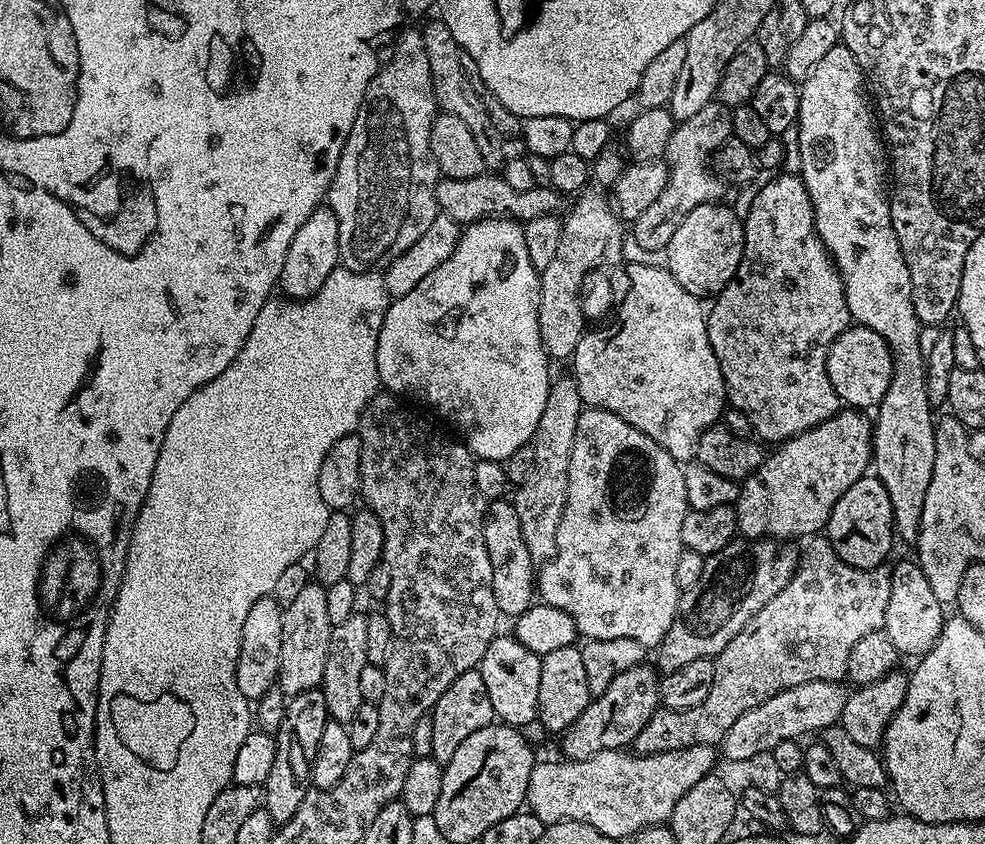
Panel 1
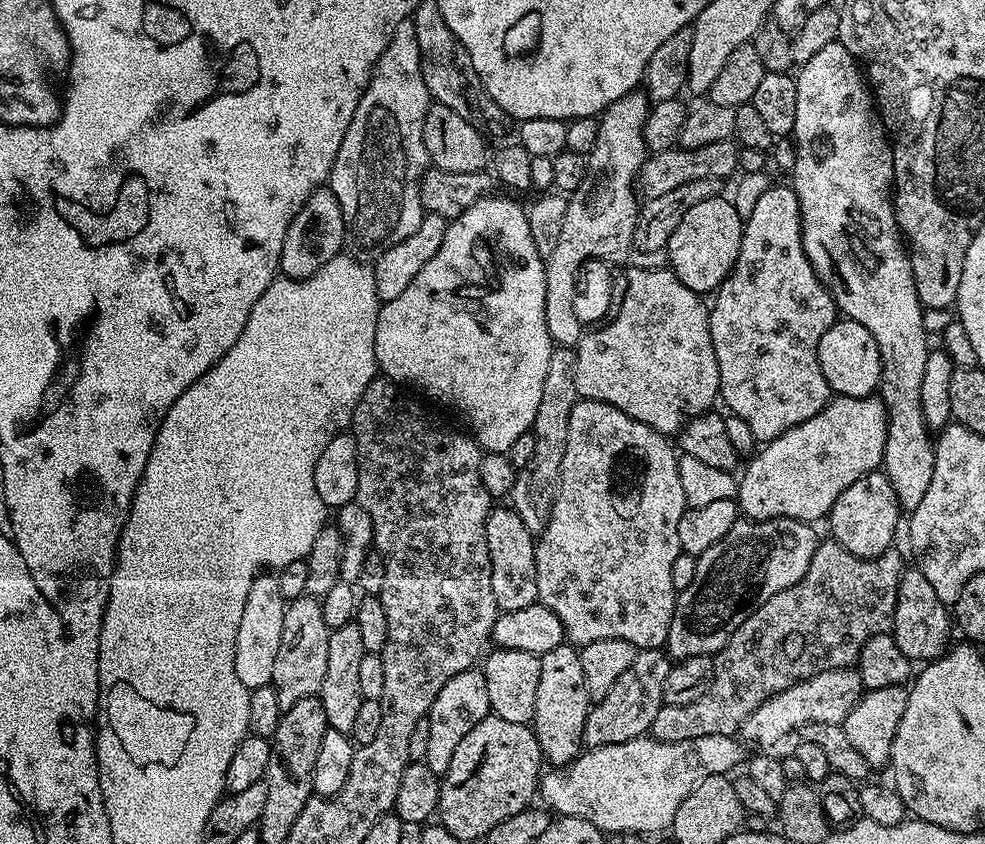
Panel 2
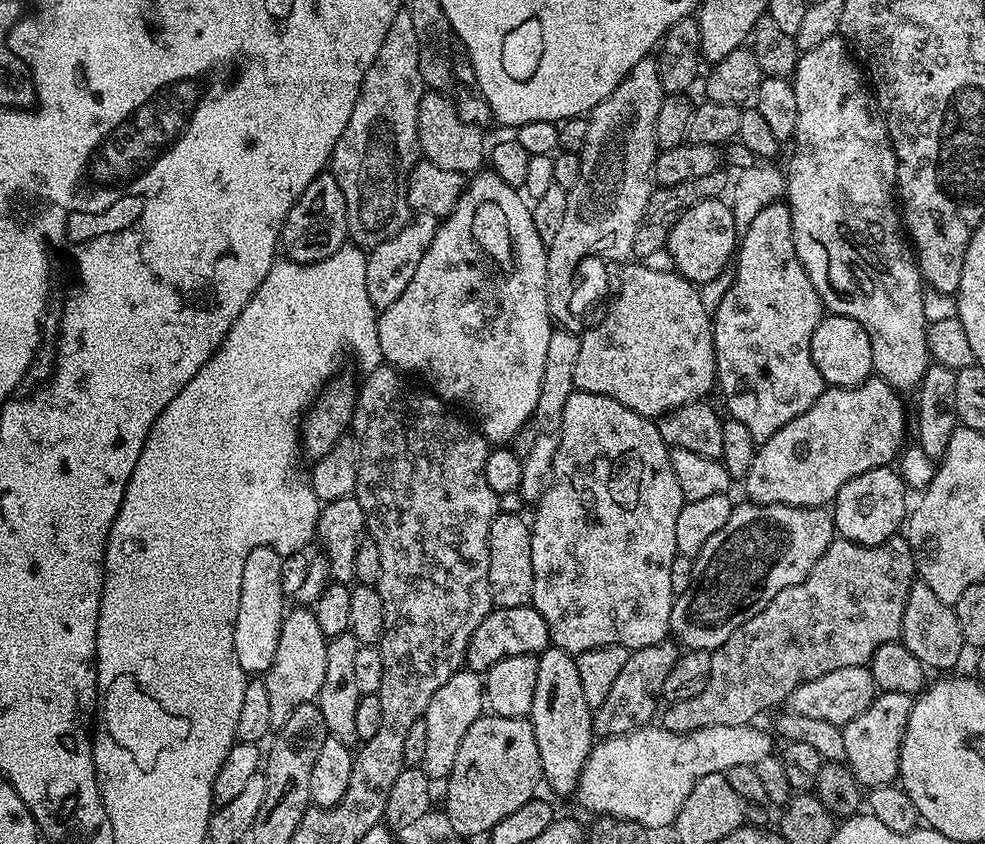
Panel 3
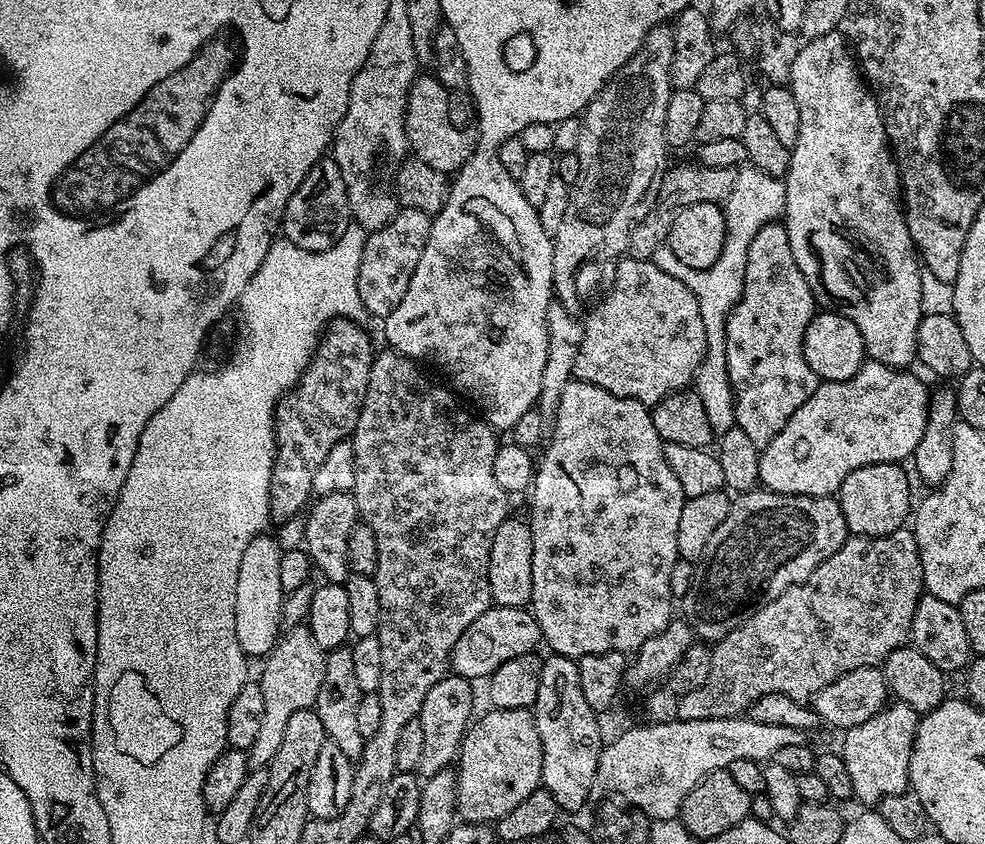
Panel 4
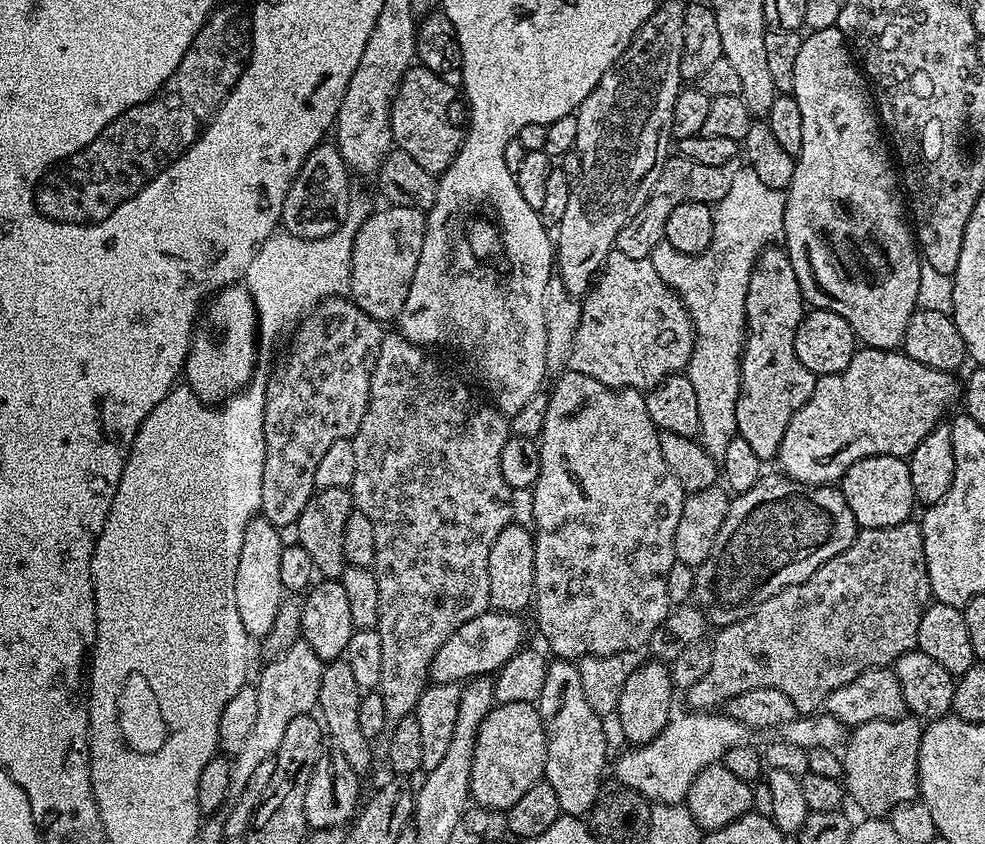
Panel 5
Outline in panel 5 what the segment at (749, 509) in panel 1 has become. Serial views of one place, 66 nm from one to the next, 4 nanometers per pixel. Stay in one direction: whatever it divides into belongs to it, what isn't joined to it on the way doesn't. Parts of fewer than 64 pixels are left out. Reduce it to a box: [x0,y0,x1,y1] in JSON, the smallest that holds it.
[778,347,962,485]

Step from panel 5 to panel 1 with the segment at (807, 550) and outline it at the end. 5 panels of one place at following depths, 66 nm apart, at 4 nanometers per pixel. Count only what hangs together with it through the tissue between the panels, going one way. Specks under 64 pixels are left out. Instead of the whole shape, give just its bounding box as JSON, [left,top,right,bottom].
[655,538,801,673]

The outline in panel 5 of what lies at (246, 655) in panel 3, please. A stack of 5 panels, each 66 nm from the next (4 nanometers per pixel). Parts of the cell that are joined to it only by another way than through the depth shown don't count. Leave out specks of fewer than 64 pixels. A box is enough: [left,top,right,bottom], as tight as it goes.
[234,514,286,638]

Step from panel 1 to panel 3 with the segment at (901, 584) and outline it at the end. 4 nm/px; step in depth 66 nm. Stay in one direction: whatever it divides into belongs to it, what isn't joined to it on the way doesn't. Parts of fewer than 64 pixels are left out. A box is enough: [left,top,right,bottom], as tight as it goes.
[900,582,966,674]

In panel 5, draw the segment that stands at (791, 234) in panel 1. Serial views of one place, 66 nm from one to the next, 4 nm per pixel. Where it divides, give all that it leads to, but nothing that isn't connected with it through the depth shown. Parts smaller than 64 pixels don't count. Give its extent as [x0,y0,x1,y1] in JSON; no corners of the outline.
[736,246,817,462]

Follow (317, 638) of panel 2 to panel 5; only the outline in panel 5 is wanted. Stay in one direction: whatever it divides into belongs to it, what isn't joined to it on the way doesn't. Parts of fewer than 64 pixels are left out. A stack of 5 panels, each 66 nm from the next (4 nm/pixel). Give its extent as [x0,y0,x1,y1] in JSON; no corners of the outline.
[229,639,325,801]

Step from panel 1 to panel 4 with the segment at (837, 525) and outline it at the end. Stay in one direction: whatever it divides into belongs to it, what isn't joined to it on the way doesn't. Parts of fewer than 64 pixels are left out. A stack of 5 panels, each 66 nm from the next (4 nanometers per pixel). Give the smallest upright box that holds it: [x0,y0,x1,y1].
[838,464,914,536]

